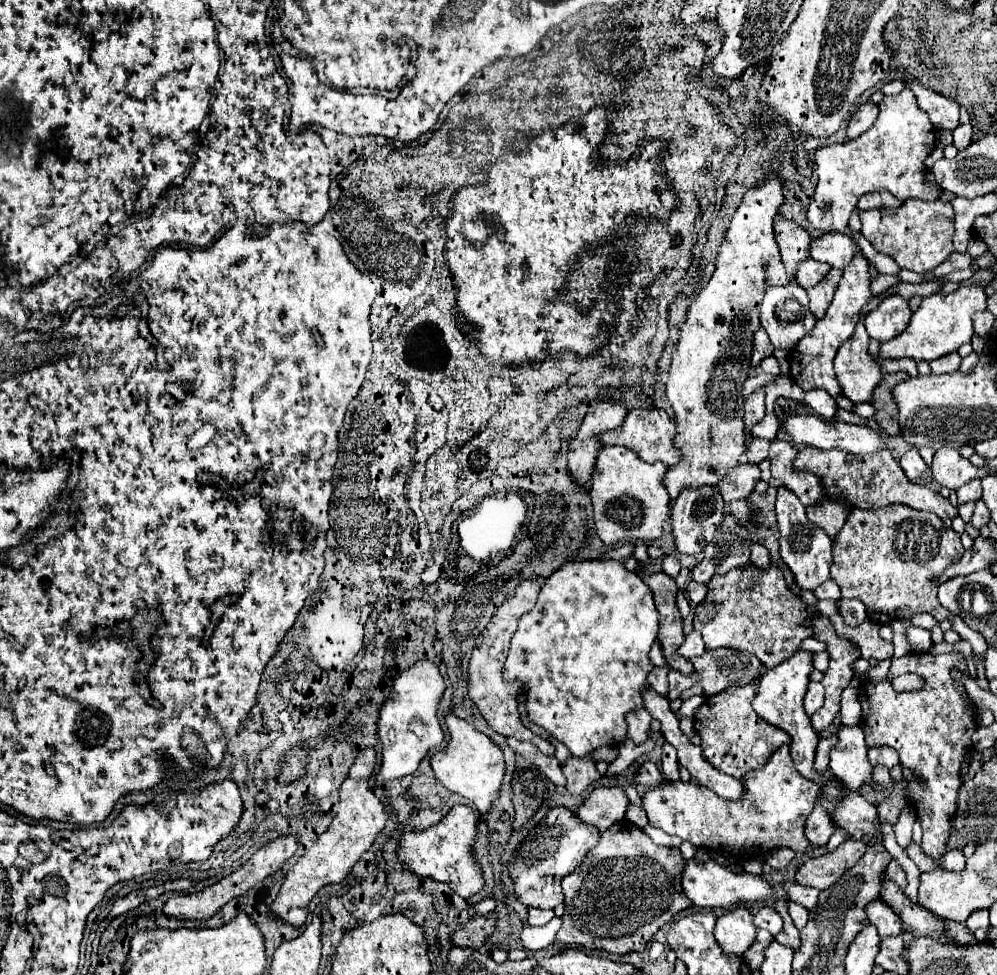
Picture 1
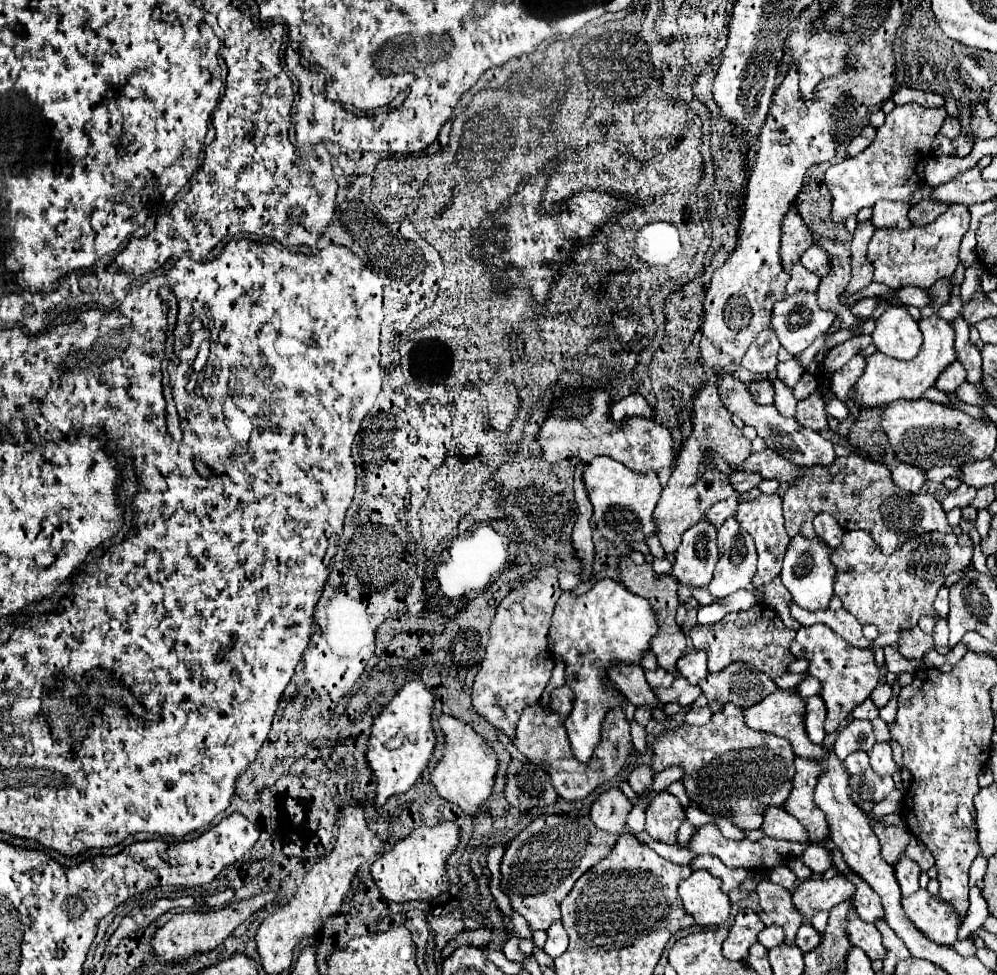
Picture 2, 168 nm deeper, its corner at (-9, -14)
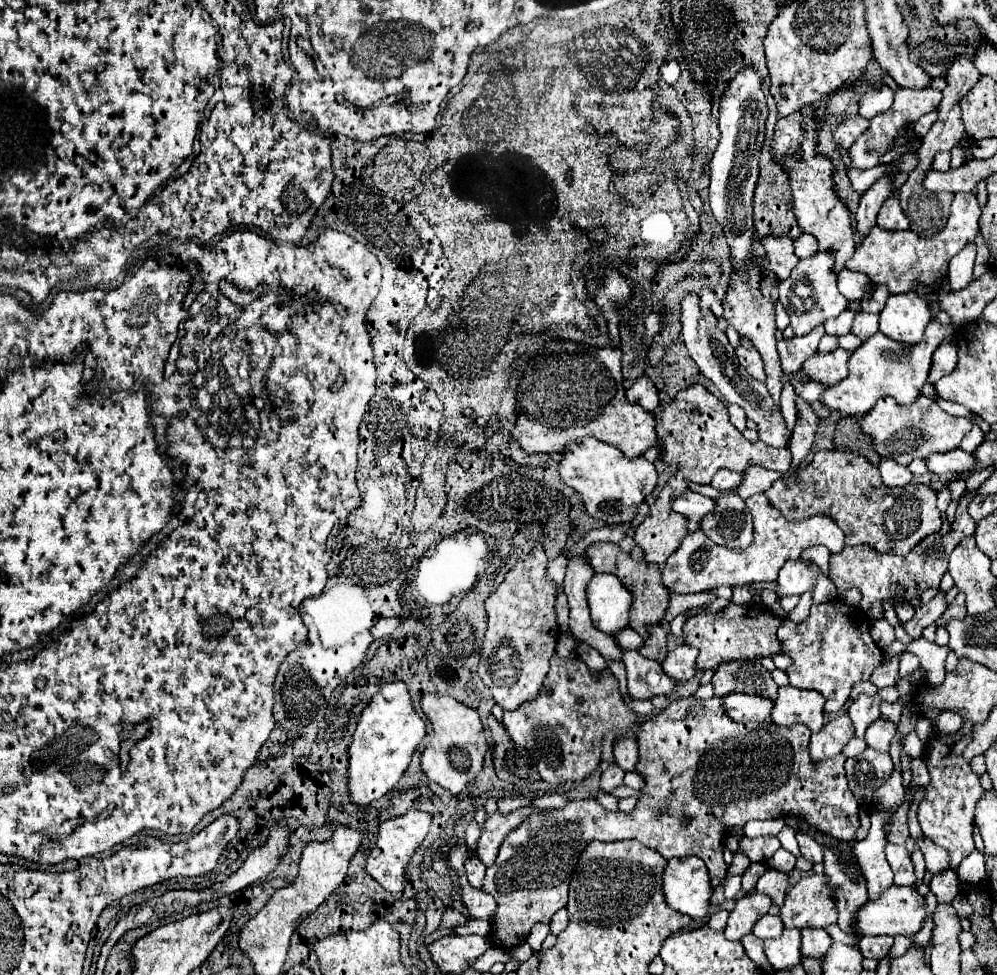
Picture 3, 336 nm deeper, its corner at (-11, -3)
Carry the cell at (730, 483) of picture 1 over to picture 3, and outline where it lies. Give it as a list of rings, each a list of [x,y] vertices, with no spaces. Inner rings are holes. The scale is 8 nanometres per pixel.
[[[686,492],[684,496],[678,496],[672,500],[672,510],[678,514],[684,514],[690,520],[690,526],[688,526],[690,532],[700,528],[702,518],[714,508],[716,508],[716,500],[696,494],[696,492]]]

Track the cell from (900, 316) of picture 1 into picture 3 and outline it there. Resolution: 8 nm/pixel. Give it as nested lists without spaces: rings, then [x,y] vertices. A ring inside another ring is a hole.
[[[914,292],[890,296],[880,312],[880,332],[896,342],[918,344],[928,320],[932,318],[928,306],[930,302],[922,300]]]

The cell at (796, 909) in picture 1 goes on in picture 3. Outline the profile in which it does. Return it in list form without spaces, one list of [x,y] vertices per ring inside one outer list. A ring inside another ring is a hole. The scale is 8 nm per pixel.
[[[802,928],[802,954],[804,956],[824,956],[828,952],[832,938],[824,928]]]

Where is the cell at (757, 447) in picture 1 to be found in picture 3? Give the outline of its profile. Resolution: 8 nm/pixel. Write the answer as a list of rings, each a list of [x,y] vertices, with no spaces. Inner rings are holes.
[[[720,470],[716,472],[716,476],[712,478],[712,486],[720,488],[720,490],[730,490],[736,488],[742,482],[742,474],[740,472],[732,472],[732,470]]]

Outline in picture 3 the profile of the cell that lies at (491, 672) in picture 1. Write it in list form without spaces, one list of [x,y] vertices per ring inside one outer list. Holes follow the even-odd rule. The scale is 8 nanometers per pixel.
[[[536,546],[532,556],[528,560],[520,560],[504,578],[504,582],[498,586],[498,590],[486,600],[486,612],[488,612],[488,630],[482,644],[482,656],[478,664],[478,674],[484,680],[484,684],[490,688],[496,704],[500,704],[504,710],[520,708],[524,702],[534,700],[546,674],[548,664],[554,654],[556,636],[558,636],[558,624],[556,624],[556,584],[546,574],[548,556],[542,546]]]

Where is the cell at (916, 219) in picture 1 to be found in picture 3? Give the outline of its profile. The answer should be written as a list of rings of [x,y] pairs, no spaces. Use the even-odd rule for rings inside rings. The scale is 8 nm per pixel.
[[[958,192],[950,207],[950,218],[936,236],[920,238],[912,230],[884,230],[880,226],[872,228],[872,232],[856,246],[854,256],[848,260],[846,268],[854,272],[864,272],[872,278],[874,284],[886,284],[892,294],[908,292],[916,282],[932,284],[948,274],[948,262],[964,248],[964,244],[972,242],[978,234],[978,218],[980,206],[972,192]]]

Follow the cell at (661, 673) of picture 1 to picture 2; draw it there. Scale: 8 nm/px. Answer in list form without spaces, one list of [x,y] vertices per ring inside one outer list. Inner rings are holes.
[[[658,667],[658,671],[646,671],[646,681],[652,687],[668,687],[668,685],[672,685],[674,679],[676,677],[670,671],[664,671],[662,667]]]

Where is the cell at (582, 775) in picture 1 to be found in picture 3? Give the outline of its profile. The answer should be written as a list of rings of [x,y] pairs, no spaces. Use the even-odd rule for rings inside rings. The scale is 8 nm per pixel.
[[[554,656],[536,700],[522,704],[518,710],[504,712],[502,726],[516,746],[532,752],[542,780],[556,786],[580,782],[590,776],[602,760],[604,734],[614,732],[618,738],[630,732],[636,722],[638,716],[620,696],[618,680],[612,672],[604,672],[600,678],[596,678],[588,672],[580,658],[560,660]]]

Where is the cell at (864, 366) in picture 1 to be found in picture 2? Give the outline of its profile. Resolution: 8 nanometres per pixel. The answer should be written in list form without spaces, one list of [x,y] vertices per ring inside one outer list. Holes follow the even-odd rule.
[[[856,355],[852,357],[842,369],[838,369],[834,375],[832,375],[832,393],[844,401],[848,407],[852,407],[852,403],[848,401],[848,391],[852,389],[852,385],[858,381],[858,377],[862,375],[866,367],[866,359]]]

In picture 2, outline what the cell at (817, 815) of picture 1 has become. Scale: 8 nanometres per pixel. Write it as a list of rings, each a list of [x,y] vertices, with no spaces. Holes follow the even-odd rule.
[[[812,843],[802,853],[802,861],[806,867],[810,867],[814,873],[824,873],[830,867],[830,851],[822,843]]]

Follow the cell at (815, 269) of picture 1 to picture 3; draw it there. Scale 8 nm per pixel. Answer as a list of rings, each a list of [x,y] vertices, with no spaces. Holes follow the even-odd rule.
[[[766,236],[760,240],[766,248],[764,266],[778,274],[780,280],[786,280],[790,276],[790,270],[798,264],[798,256],[794,254],[794,244],[788,238],[774,238]]]

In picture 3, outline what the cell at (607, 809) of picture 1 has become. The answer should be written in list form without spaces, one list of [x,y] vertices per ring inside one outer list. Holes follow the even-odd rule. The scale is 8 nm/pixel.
[[[608,766],[600,778],[600,790],[606,794],[616,790],[618,786],[622,786],[622,778],[624,778],[624,770],[620,766]]]

